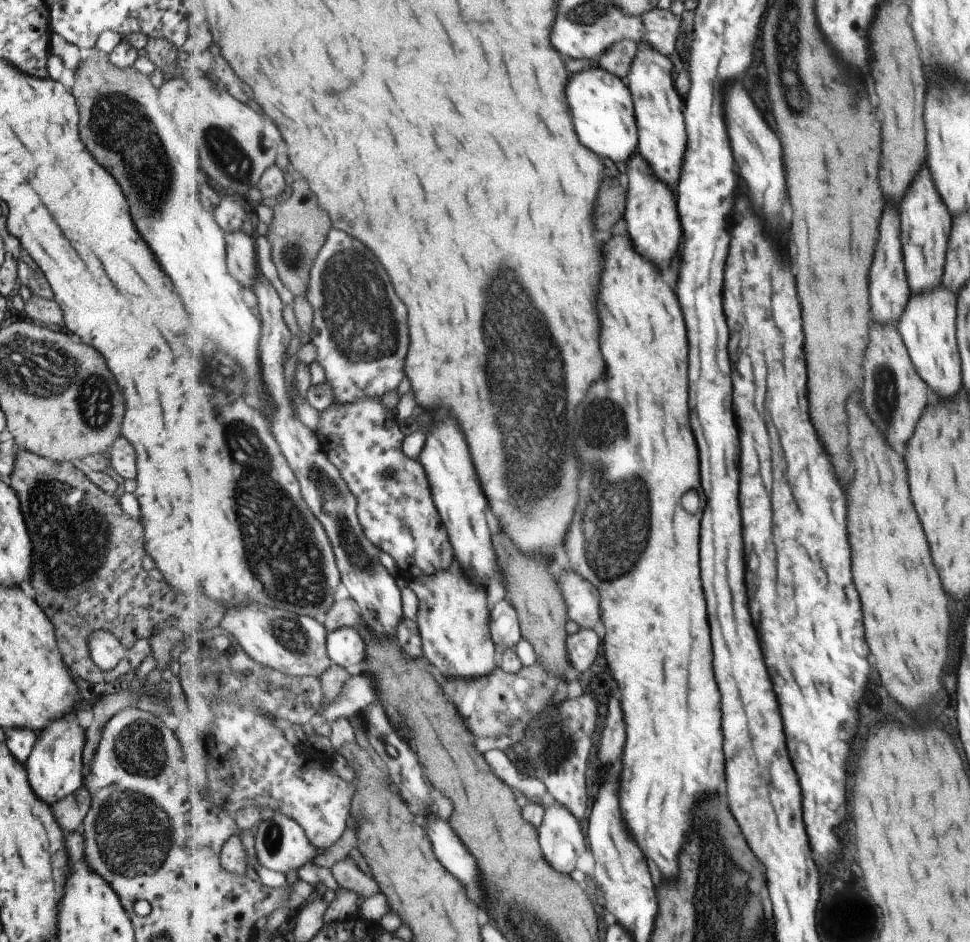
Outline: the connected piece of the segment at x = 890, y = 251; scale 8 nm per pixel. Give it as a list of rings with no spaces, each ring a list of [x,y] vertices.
[[[885,206],[885,214],[881,214],[881,242],[877,242],[877,254],[873,254],[873,270],[869,270],[869,302],[873,302],[873,318],[895,325],[907,304],[909,292],[899,244],[899,216],[893,206]]]

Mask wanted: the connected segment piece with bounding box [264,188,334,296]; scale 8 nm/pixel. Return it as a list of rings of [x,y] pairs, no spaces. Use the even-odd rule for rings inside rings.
[[[292,188],[290,195],[271,210],[274,214],[273,221],[264,231],[273,247],[279,248],[281,254],[289,254],[285,248],[293,248],[293,246],[303,248],[303,250],[299,250],[297,266],[293,266],[293,262],[276,262],[281,280],[295,296],[305,296],[307,286],[309,286],[309,274],[315,266],[315,258],[321,252],[321,248],[325,246],[331,228],[334,228],[331,215],[320,205],[317,195],[311,188],[309,190],[303,188],[299,191]]]

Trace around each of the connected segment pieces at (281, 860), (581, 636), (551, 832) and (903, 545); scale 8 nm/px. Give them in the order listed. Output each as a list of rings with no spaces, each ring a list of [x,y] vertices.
[[[279,811],[275,812],[271,819],[259,824],[259,830],[254,837],[257,858],[261,864],[283,875],[289,871],[299,870],[303,864],[307,864],[312,858],[315,860],[325,850],[318,849],[312,844],[305,829],[294,818]]]
[[[580,628],[579,631],[568,636],[568,657],[571,665],[585,678],[597,654],[601,650],[601,636],[593,629]]]
[[[551,800],[538,828],[544,855],[558,871],[577,876],[577,862],[587,852],[579,819],[565,806]]]
[[[849,400],[847,406],[849,412],[849,430],[851,430],[851,448],[853,448],[853,482],[849,486],[849,540],[853,546],[853,582],[857,582],[857,590],[861,590],[861,610],[865,610],[865,642],[869,642],[869,652],[873,654],[875,660],[875,670],[879,674],[879,680],[883,684],[883,688],[907,710],[915,710],[919,706],[923,706],[925,702],[929,702],[933,698],[933,694],[939,690],[939,674],[945,662],[945,654],[947,654],[947,632],[949,632],[949,618],[947,618],[947,596],[941,590],[935,566],[929,558],[929,548],[925,542],[925,536],[921,532],[919,520],[915,516],[915,510],[911,506],[909,500],[909,492],[907,492],[907,474],[905,474],[905,464],[903,458],[893,452],[887,444],[883,434],[871,424],[871,420],[867,418],[865,410],[859,406],[859,400]]]

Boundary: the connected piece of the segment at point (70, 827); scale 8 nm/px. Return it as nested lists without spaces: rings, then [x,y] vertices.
[[[83,786],[50,805],[57,826],[69,833],[77,831],[77,826],[82,823],[89,807],[90,796]]]

